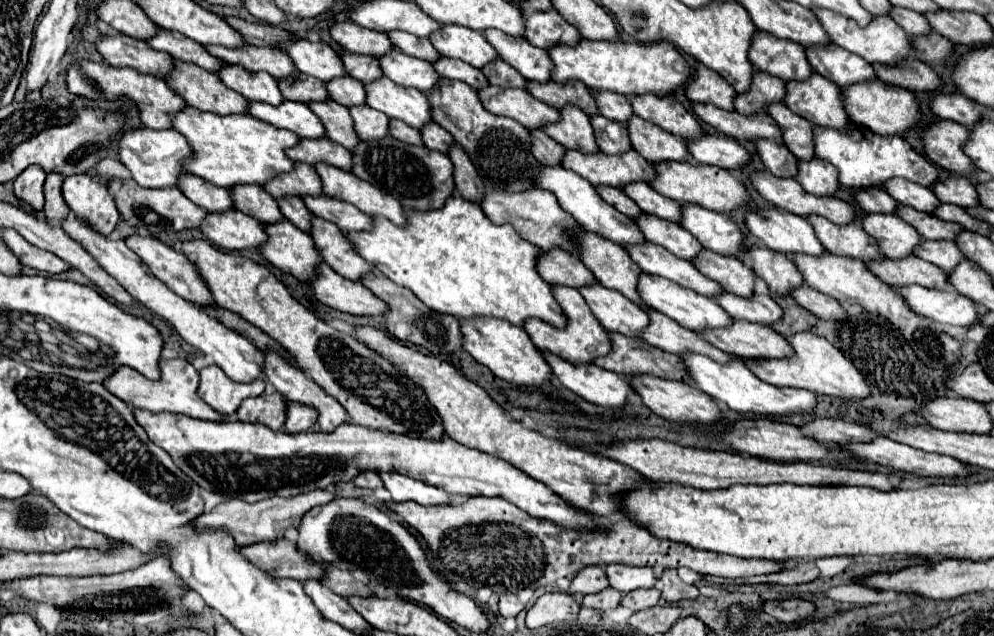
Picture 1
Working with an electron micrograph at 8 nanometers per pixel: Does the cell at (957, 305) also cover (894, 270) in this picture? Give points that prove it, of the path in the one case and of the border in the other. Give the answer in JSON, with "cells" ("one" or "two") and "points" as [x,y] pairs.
{"cells":"two","points":[[898,288],[909,285],[922,285],[926,288],[933,288],[938,290],[947,290],[952,288]]}

